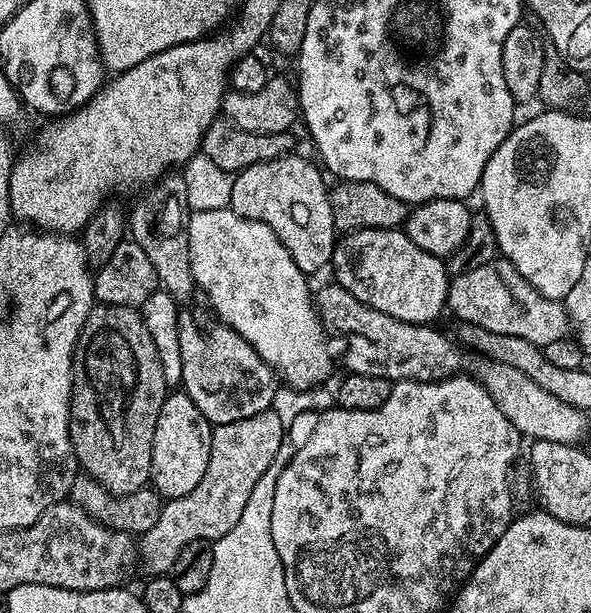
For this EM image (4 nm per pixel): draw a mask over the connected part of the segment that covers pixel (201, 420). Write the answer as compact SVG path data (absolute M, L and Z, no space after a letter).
M183 390L169 391L158 414L158 426L154 426L152 447L151 487L160 493L165 501L182 498L202 482L206 466L210 463L210 442L213 425L194 406L194 402Z

